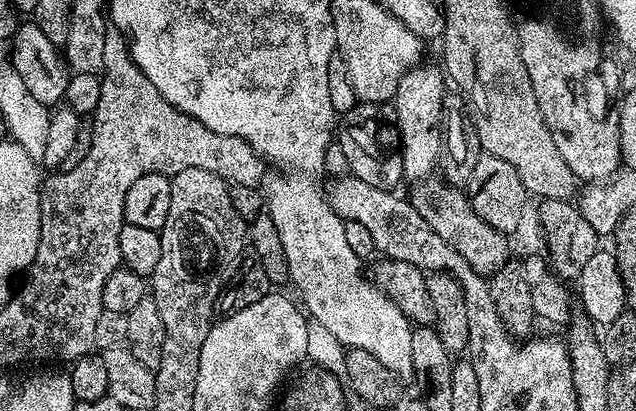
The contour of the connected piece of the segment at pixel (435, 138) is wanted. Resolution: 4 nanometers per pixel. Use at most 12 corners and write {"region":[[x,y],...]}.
{"region":[[419,63],[394,92],[402,176],[421,183],[442,150],[444,73]]}

